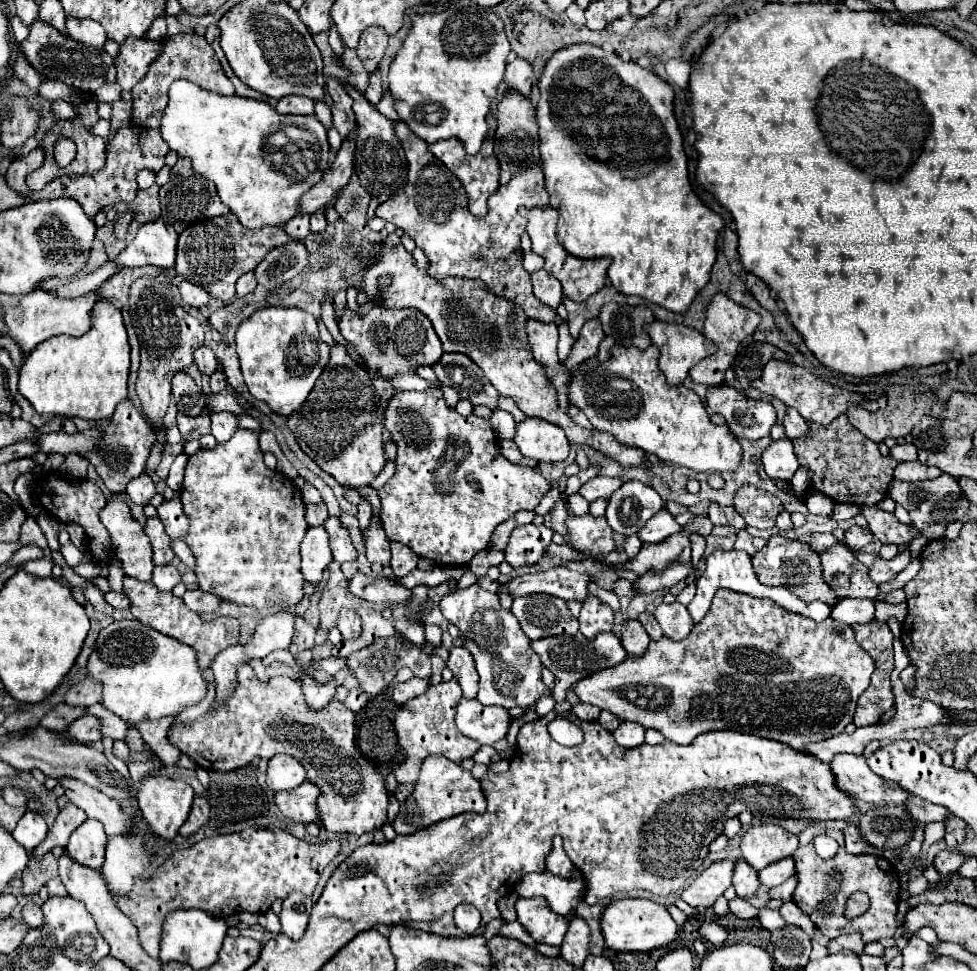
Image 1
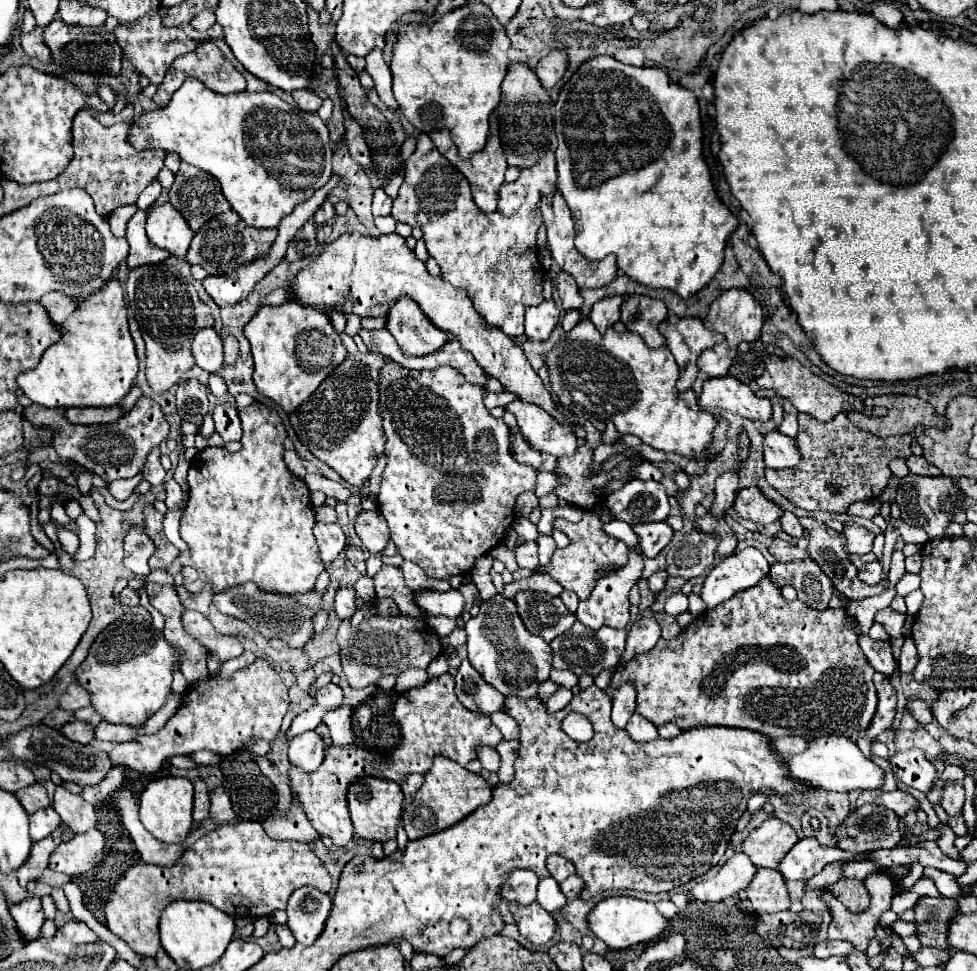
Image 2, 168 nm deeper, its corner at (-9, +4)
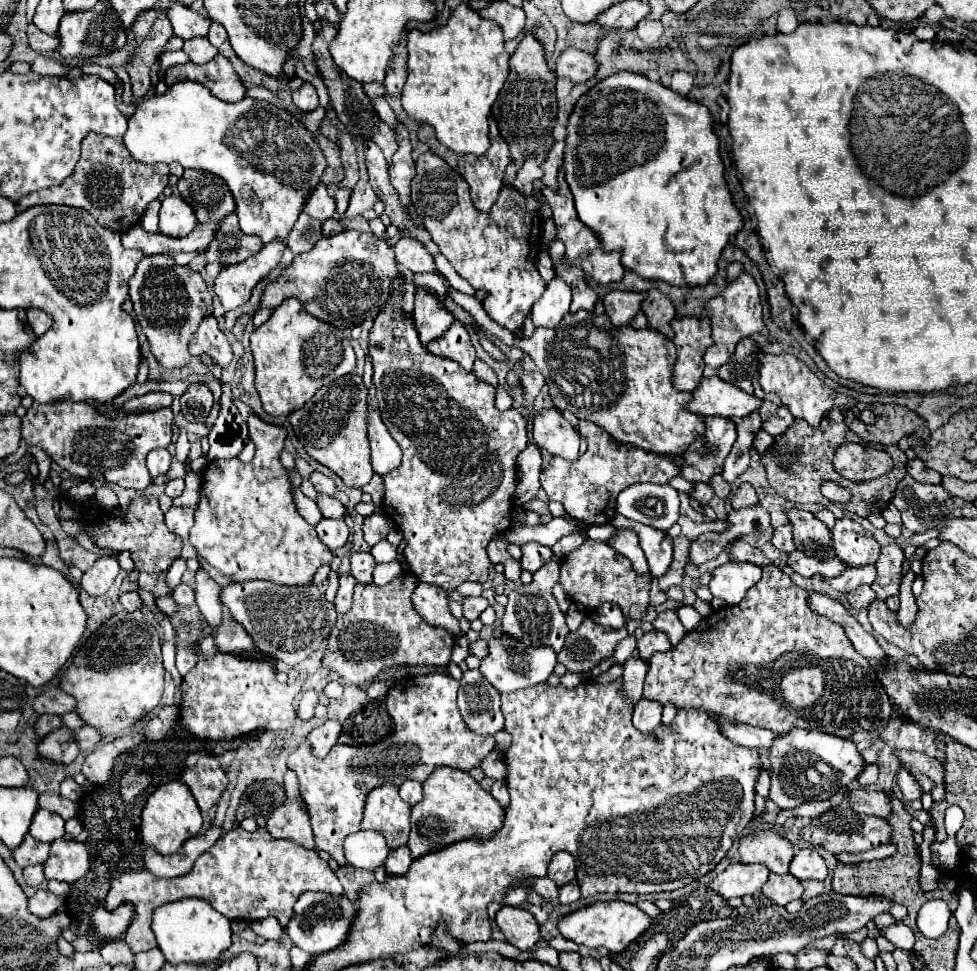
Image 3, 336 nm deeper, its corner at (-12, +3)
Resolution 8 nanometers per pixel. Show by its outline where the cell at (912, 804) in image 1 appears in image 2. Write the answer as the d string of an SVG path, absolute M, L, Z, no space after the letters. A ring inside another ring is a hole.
M892 791L892 793L884 793L884 795L880 795L874 803L892 809L892 811L898 813L900 817L904 817L910 809L916 809L916 811L920 809L918 799L914 799L908 791Z

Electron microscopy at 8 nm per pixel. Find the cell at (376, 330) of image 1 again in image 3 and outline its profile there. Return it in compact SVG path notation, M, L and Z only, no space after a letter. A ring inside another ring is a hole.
M419 286L417 298L415 298L413 320L415 320L421 342L427 346L431 340L445 334L445 330L453 324L455 316L445 310L443 300L431 288Z

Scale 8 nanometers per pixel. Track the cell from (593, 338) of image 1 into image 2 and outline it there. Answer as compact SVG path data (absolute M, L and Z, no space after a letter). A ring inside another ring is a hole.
M608 297L608 299L594 303L594 307L590 311L590 321L596 325L596 329L600 333L610 329L620 319L622 301L624 301L624 297Z

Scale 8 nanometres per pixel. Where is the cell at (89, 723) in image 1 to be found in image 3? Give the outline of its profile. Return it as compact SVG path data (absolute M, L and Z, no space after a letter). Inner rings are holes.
M59 728L45 738L39 740L37 744L37 756L55 764L69 764L77 758L79 748L71 738L69 728Z

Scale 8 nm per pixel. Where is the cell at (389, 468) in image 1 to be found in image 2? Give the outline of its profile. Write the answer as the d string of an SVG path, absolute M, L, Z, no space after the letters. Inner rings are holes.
M384 457L382 459L378 459L378 465L376 465L376 469L372 471L372 475L370 475L370 493L372 495L378 495L378 491L380 491L380 477L382 477L382 469L384 469L386 465L384 465Z

